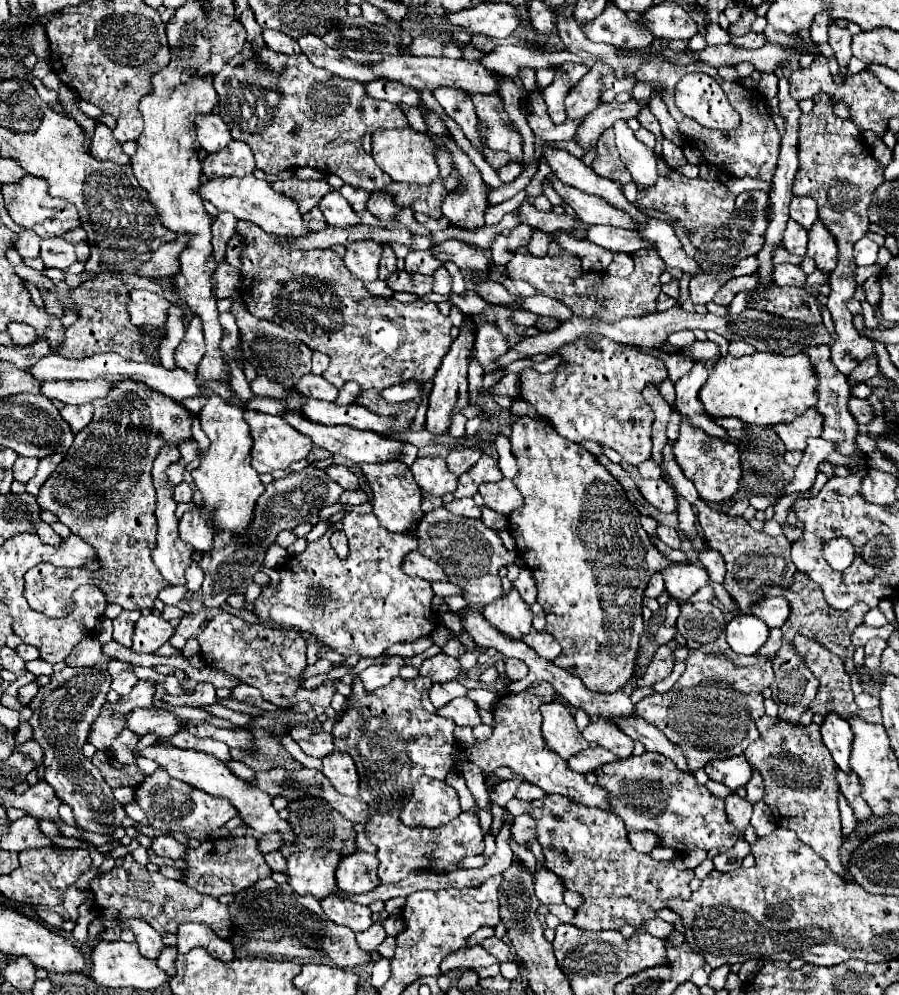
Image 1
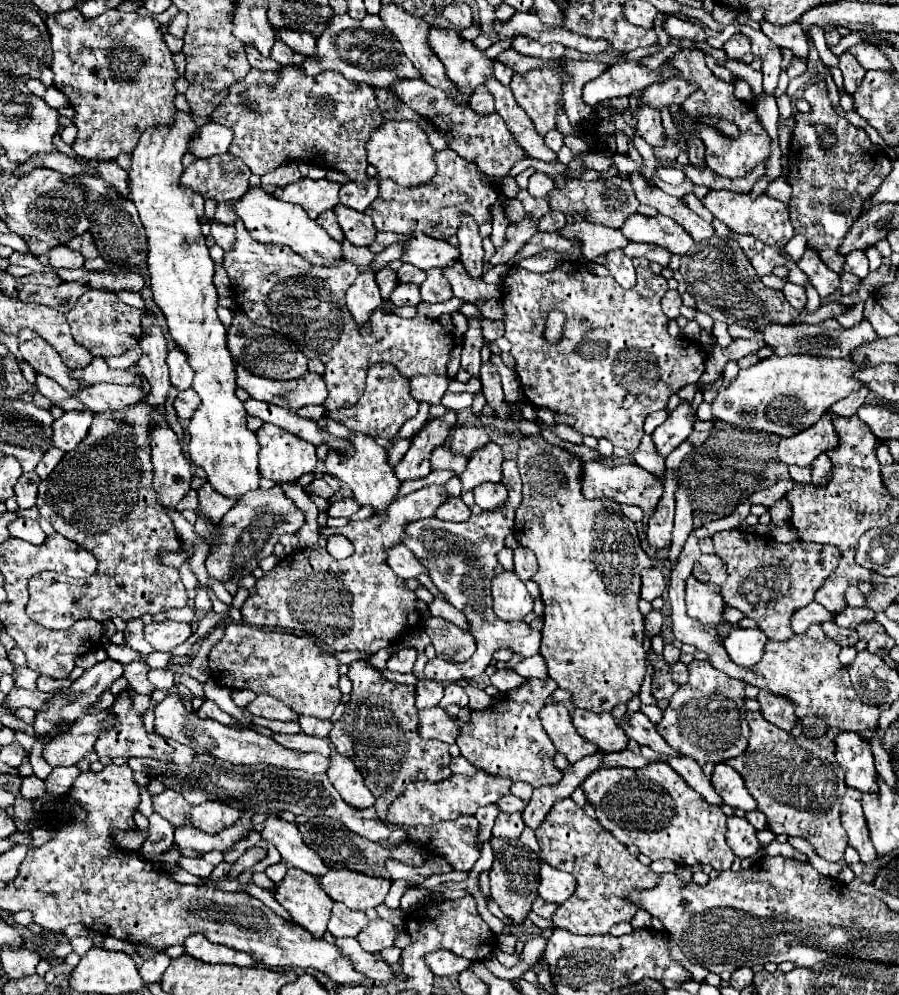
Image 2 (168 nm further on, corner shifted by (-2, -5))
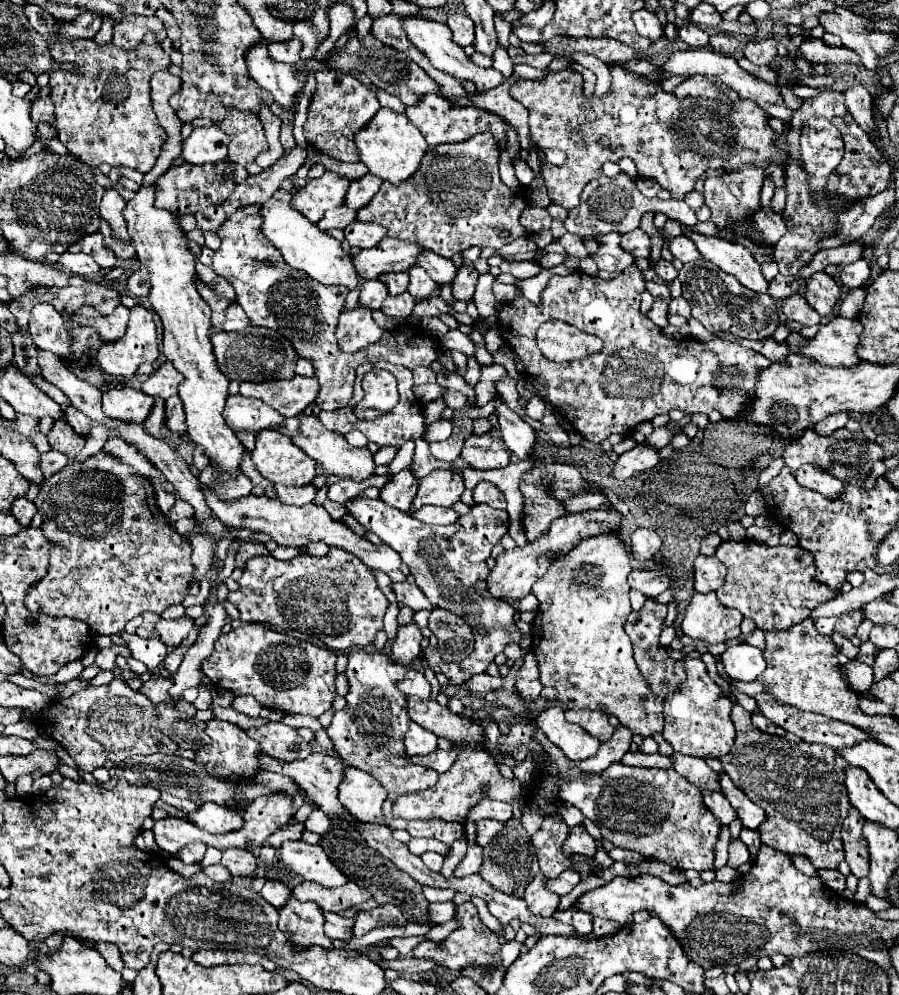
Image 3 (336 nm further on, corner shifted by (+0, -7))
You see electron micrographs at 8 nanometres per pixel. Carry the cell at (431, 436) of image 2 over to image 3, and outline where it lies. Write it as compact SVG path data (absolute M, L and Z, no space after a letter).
M406 468L390 476L390 480L380 492L380 500L388 502L390 506L398 510L410 512L410 504L412 504L412 498L416 496L416 490L418 490L418 478L412 468Z

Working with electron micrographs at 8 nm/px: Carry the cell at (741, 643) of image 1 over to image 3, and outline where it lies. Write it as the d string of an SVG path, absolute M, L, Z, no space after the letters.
M744 640L730 646L720 658L724 662L724 672L734 680L754 682L766 670L766 660L762 656L762 650L750 646Z

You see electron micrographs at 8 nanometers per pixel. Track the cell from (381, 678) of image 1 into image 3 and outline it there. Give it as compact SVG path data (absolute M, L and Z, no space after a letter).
M406 624L398 630L398 636L392 644L392 654L390 654L390 662L392 664L402 664L402 666L410 666L418 656L420 656L420 640L422 634L416 628L416 624Z

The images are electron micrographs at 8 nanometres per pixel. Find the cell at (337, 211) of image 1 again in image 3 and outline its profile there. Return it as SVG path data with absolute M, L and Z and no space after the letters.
M350 222L348 228L344 230L346 234L346 240L350 246L356 246L356 248L370 248L370 246L376 246L386 234L384 234L384 228L378 226L378 224L372 224L372 222Z

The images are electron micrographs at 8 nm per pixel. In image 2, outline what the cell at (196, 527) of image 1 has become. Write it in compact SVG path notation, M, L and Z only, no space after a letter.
M208 482L200 486L198 498L200 498L200 514L210 518L212 524L222 520L222 516L238 502L238 496L222 496Z

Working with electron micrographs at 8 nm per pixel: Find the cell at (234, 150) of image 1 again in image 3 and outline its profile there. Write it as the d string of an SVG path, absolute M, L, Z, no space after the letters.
M184 162L180 166L170 166L156 182L156 186L158 186L156 206L164 206L166 210L172 210L174 214L184 216L184 214L196 214L208 206L218 206L218 204L226 202L226 198L236 188L234 174L226 164L228 162L194 166L194 164Z

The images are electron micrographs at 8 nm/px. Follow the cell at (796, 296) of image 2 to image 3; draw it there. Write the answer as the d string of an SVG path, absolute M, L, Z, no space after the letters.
M794 292L794 294L790 294L788 298L782 300L782 312L788 320L796 320L804 326L814 326L814 324L822 322L820 314L798 292Z

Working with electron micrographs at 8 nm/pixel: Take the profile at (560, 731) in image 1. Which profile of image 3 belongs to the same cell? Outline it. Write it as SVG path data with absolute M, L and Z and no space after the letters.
M550 706L542 710L534 722L552 738L552 742L572 760L590 758L590 754L596 754L600 740L584 732L580 726L570 724L564 720L564 710L558 706Z

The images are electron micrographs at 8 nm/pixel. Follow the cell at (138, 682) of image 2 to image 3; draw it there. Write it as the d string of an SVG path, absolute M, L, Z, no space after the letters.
M152 676L152 678L148 678L148 680L140 686L140 692L142 692L144 696L148 696L154 704L158 704L158 702L172 702L170 696L168 696L170 686L172 686L172 680L164 680L164 678L160 678L160 676Z

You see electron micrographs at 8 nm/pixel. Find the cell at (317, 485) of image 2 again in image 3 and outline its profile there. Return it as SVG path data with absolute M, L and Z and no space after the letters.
M306 484L306 486L298 486L298 488L276 486L276 496L278 496L280 502L304 506L308 502L314 502L314 498L316 498L316 486L314 484Z

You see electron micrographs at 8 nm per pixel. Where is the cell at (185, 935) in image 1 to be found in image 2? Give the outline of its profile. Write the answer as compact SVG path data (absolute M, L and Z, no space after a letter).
M196 934L196 936L188 936L186 942L186 954L208 962L208 964L236 964L236 966L256 966L256 960L246 954L246 952L238 952L234 948L226 948L226 946L218 946L208 942L204 936Z

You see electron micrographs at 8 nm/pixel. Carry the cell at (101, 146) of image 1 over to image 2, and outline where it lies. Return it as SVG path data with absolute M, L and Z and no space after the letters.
M100 162L98 170L100 170L100 178L106 180L108 188L114 188L118 196L124 196L124 198L128 196L128 172L116 166L116 162Z

